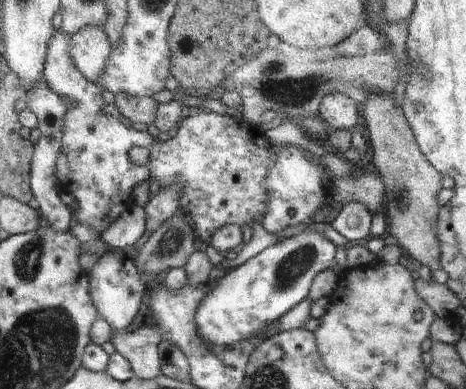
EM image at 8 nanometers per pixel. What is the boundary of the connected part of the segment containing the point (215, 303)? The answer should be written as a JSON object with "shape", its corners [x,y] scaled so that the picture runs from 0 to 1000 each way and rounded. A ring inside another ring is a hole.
{"shape":[[[648,594],[601,614],[519,684],[485,699],[481,715],[446,740],[442,766],[421,797],[416,838],[425,869],[451,889],[498,889],[515,874],[536,874],[571,843],[575,828],[599,825],[657,769],[674,715],[710,689],[721,648],[723,632],[697,602]]]}

